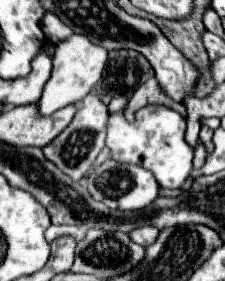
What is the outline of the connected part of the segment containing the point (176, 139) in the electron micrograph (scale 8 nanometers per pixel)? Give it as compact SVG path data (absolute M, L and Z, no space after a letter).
M147 104L145 108L139 108L135 112L133 120L127 120L123 116L123 110L109 116L107 122L107 148L111 160L125 162L125 164L137 164L153 172L159 186L177 190L193 170L193 148L185 140L185 118L159 104Z

